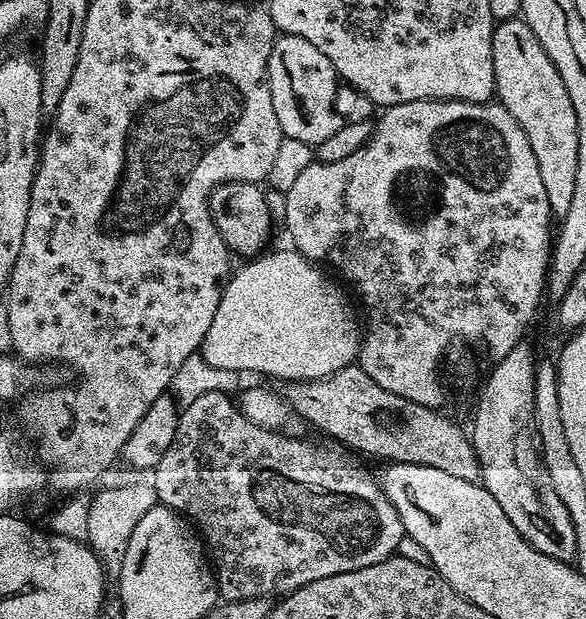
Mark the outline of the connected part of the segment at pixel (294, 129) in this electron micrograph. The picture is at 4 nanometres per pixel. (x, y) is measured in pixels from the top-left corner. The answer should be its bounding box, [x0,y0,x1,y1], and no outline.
[269,34,342,145]

